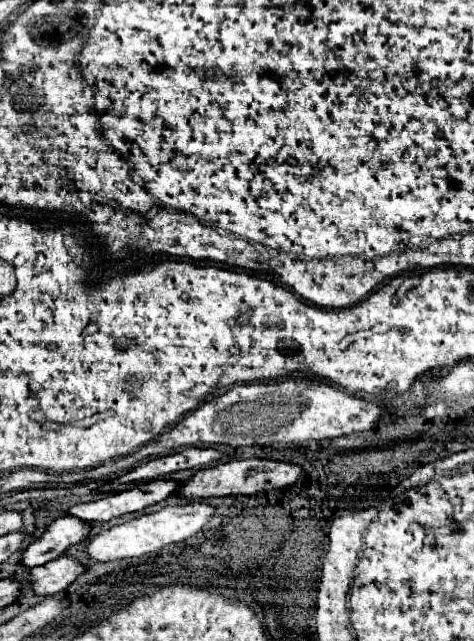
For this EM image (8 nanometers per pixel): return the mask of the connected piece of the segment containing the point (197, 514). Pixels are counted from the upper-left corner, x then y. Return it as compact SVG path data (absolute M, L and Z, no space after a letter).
M187 502L187 504L177 504L177 506L165 506L159 512L143 514L135 520L113 526L111 530L107 530L103 534L93 536L93 540L89 538L87 544L85 544L85 552L89 554L89 558L99 560L99 562L153 554L167 544L183 542L187 538L197 536L203 530L203 524L207 524L213 516L215 516L215 506L207 504L207 502Z

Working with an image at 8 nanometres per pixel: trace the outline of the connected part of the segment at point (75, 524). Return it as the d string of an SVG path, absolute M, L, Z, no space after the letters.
M61 516L49 524L45 534L37 538L25 552L23 564L33 568L61 556L69 546L81 544L91 532L91 524L77 516Z

